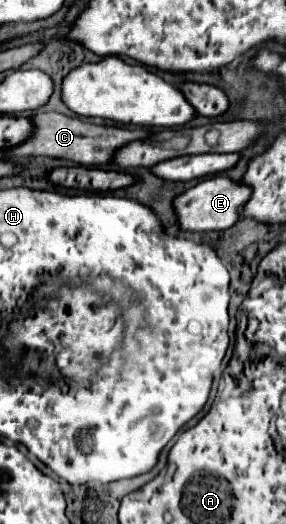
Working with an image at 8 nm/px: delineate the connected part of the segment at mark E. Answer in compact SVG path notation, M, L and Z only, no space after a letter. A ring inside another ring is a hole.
M215 176L199 182L185 194L177 196L175 200L175 212L179 218L179 224L183 230L191 232L207 232L207 230L225 230L231 228L241 220L241 210L251 198L251 186L235 182L227 176Z

